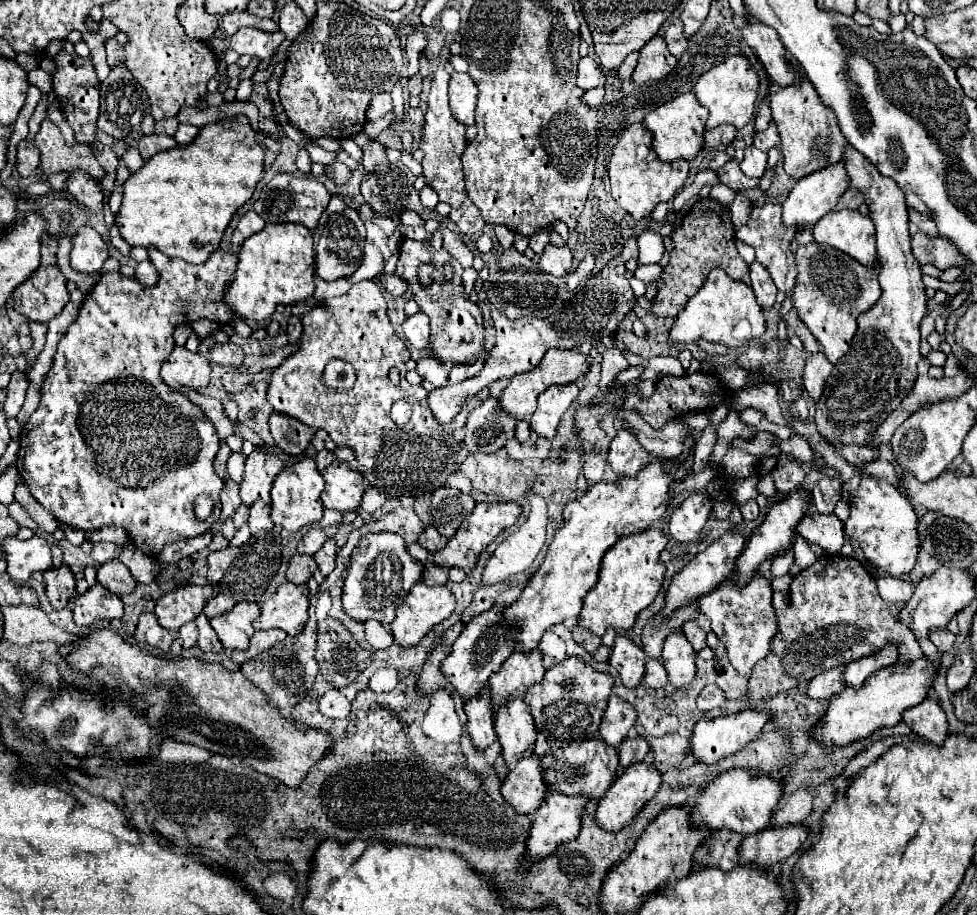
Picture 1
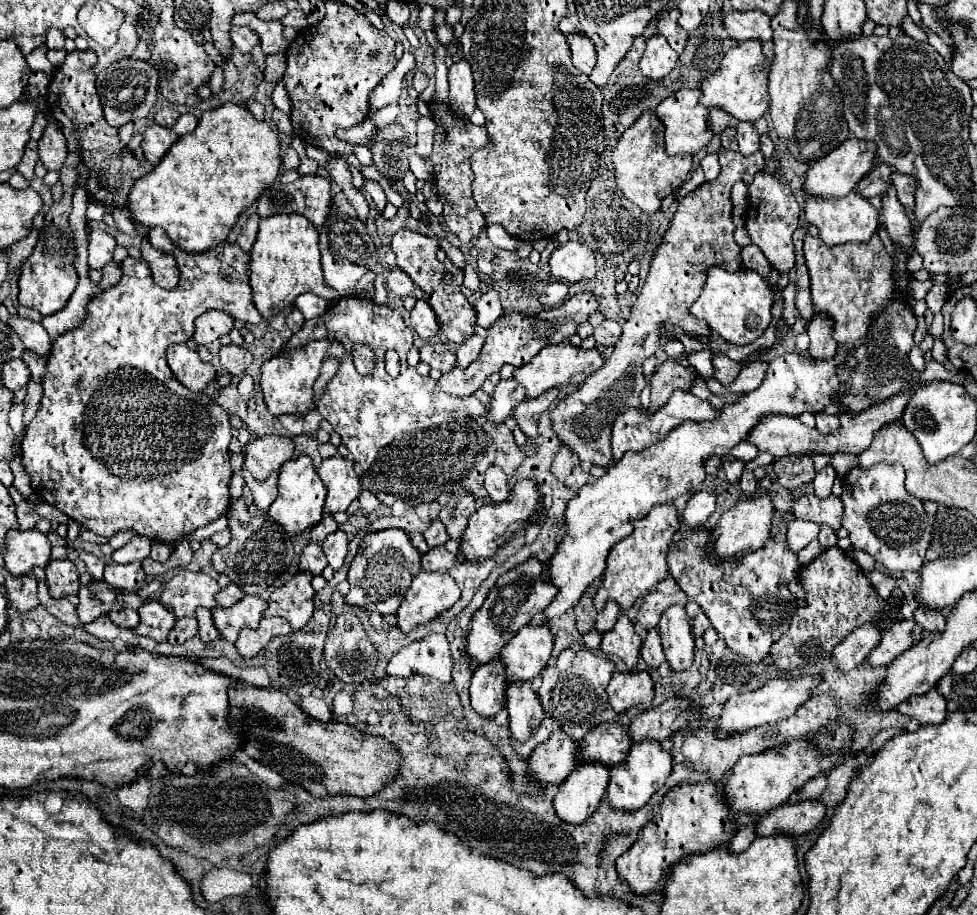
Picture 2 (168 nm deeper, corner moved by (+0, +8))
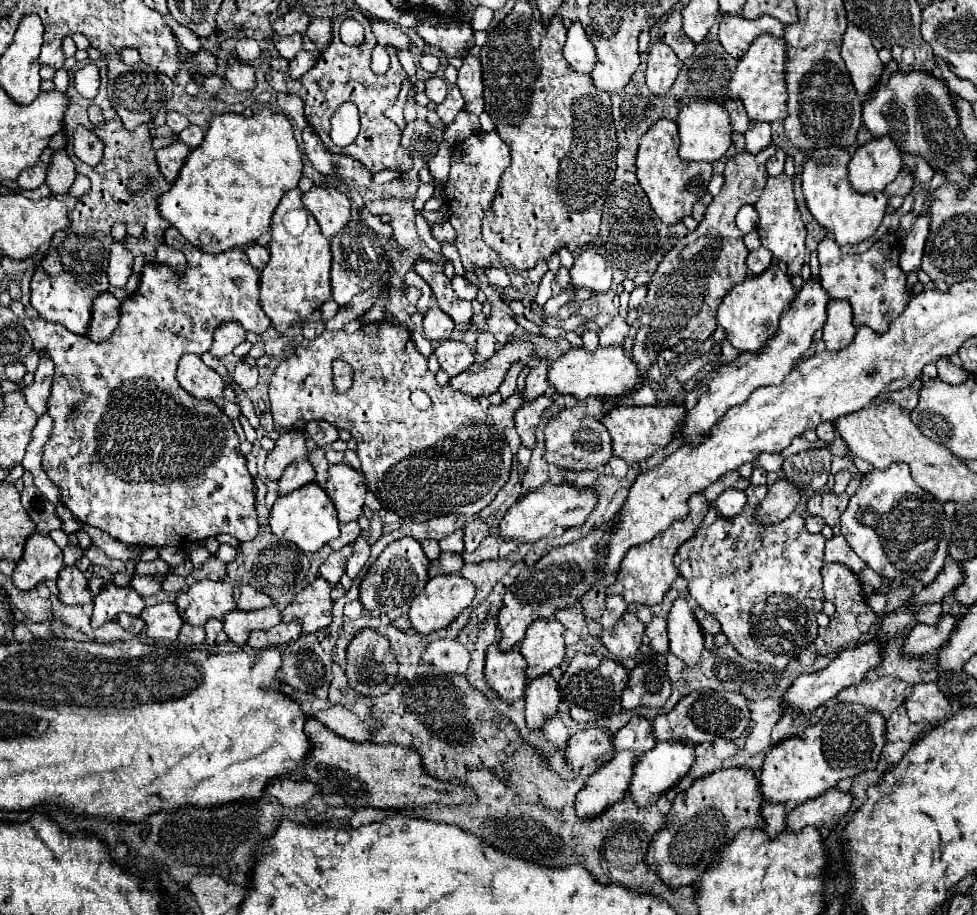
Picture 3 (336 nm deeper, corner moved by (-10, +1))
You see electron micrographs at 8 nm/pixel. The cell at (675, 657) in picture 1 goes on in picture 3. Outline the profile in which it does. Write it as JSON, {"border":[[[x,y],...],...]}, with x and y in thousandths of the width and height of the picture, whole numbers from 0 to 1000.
{"border":[[[694,652],[684,670],[684,698],[686,714],[696,718],[704,729],[714,725],[721,709],[721,694],[700,652]]]}

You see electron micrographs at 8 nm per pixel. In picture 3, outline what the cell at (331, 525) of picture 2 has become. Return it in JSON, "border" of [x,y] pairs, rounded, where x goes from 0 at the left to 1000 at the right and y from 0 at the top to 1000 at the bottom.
{"border":[[[366,569],[352,572],[352,574],[348,574],[348,587],[346,587],[346,589],[340,589],[336,596],[338,596],[342,602],[348,602],[352,596],[360,593],[366,585],[368,585],[368,574],[366,574]]]}

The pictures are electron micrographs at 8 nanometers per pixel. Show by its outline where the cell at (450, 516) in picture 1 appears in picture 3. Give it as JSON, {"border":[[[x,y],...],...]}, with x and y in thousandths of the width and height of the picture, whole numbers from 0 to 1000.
{"border":[[[483,565],[477,576],[475,576],[475,598],[477,602],[487,602],[487,598],[493,593],[493,589],[497,589],[502,585],[499,574],[493,567]]]}

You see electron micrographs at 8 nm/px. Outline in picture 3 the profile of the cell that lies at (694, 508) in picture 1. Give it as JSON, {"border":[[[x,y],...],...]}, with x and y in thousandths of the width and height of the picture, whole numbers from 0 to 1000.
{"border":[[[743,534],[735,545],[733,545],[733,554],[735,561],[741,567],[749,567],[751,563],[755,563],[764,552],[764,539],[755,537],[755,534]]]}

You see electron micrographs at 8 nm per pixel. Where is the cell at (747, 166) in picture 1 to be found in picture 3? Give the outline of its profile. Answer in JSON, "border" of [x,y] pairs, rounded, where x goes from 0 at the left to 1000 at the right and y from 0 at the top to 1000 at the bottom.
{"border":[[[768,134],[768,141],[762,145],[764,150],[764,165],[766,167],[776,167],[782,161],[786,161],[786,156],[790,156],[788,150],[788,134]]]}

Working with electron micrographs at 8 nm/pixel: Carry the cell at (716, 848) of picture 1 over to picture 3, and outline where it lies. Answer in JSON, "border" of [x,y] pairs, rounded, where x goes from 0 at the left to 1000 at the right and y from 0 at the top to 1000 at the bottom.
{"border":[[[802,878],[780,880],[780,891],[784,895],[784,908],[786,908],[788,917],[796,915],[796,910],[800,910],[805,906],[805,889],[807,889],[807,882]]]}

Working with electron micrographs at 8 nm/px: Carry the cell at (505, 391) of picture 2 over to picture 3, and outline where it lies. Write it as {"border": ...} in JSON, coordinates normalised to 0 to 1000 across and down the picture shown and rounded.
{"border":[[[553,395],[551,401],[545,403],[545,408],[538,414],[538,423],[534,427],[536,438],[545,438],[545,436],[559,430],[559,425],[561,425],[561,401],[563,399],[559,395]]]}

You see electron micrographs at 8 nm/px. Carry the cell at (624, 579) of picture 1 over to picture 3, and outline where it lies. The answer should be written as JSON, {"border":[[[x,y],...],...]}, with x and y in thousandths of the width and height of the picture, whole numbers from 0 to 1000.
{"border":[[[716,539],[716,541],[708,541],[706,545],[706,561],[700,565],[700,567],[694,567],[692,572],[688,572],[688,576],[684,576],[680,583],[671,585],[671,589],[659,593],[659,596],[653,596],[653,598],[647,598],[641,609],[637,611],[635,615],[635,622],[633,622],[633,631],[631,631],[631,637],[626,642],[622,642],[622,650],[637,650],[641,655],[641,659],[659,659],[659,661],[673,661],[682,646],[686,644],[688,635],[696,628],[694,622],[690,620],[690,604],[694,602],[694,598],[712,583],[712,578],[716,576],[716,572],[721,569],[721,563],[725,561],[725,548],[723,543]]]}

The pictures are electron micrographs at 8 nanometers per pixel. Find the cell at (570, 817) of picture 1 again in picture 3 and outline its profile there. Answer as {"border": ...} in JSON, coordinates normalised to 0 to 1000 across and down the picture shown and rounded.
{"border":[[[647,821],[631,823],[622,834],[618,834],[590,869],[590,889],[594,893],[610,893],[618,884],[637,875],[647,851],[651,836],[651,825]]]}

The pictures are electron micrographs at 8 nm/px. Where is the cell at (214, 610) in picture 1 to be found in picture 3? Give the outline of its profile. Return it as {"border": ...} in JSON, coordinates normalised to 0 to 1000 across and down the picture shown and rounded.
{"border":[[[248,642],[246,655],[244,655],[244,666],[268,666],[272,661],[278,661],[278,655],[258,642]]]}

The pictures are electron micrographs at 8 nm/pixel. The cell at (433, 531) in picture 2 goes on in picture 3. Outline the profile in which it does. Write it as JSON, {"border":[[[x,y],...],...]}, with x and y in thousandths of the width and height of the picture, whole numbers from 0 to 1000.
{"border":[[[467,578],[465,583],[461,583],[459,587],[450,589],[450,600],[452,602],[461,602],[461,604],[473,604],[475,602],[475,593],[473,593],[473,578]]]}

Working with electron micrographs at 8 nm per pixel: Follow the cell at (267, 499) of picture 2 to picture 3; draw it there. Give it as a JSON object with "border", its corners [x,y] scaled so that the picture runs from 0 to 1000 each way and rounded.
{"border":[[[305,502],[305,504],[299,506],[297,510],[293,510],[289,523],[285,526],[285,530],[287,530],[285,541],[295,541],[297,537],[319,528],[321,521],[323,521],[323,517],[321,517],[319,506],[317,506],[315,502]]]}

